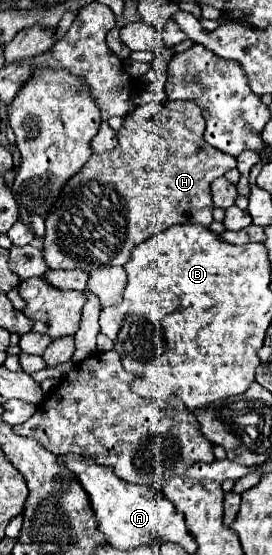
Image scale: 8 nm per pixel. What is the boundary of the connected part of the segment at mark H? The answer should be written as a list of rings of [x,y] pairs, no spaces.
[[[166,101],[166,103],[144,103],[140,105],[138,109],[134,109],[128,117],[124,117],[124,123],[118,131],[118,145],[108,151],[108,153],[94,153],[86,165],[74,175],[70,177],[56,203],[52,205],[52,209],[46,213],[46,233],[44,233],[44,259],[48,263],[50,269],[84,269],[84,271],[94,271],[94,269],[102,269],[102,267],[110,267],[110,265],[126,265],[130,261],[130,255],[132,255],[132,249],[146,241],[148,237],[156,235],[156,233],[162,233],[166,231],[168,227],[172,225],[178,225],[178,223],[198,223],[198,225],[204,225],[204,227],[210,227],[210,223],[214,221],[212,219],[212,209],[214,209],[214,203],[212,203],[212,197],[210,197],[210,181],[214,181],[216,177],[222,177],[226,171],[234,169],[236,167],[236,159],[230,157],[228,153],[218,153],[218,149],[210,149],[210,145],[206,145],[206,141],[202,141],[202,133],[204,133],[204,121],[202,121],[202,113],[198,109],[198,105],[190,103],[190,101]]]

